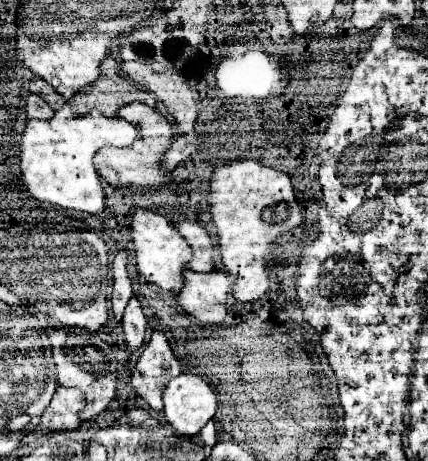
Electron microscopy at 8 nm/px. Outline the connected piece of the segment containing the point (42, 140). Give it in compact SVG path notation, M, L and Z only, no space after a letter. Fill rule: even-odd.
M63 106L61 110L55 112L55 118L49 122L41 122L41 120L29 120L23 136L19 140L21 144L21 176L25 186L29 188L31 196L43 202L51 202L57 204L61 208L69 208L69 210L81 210L81 212L89 212L89 214L99 214L105 210L105 190L101 184L101 176L93 164L97 152L105 146L131 146L137 138L137 128L121 118L107 118L97 110L91 110L89 114L83 116L75 116L69 106Z

